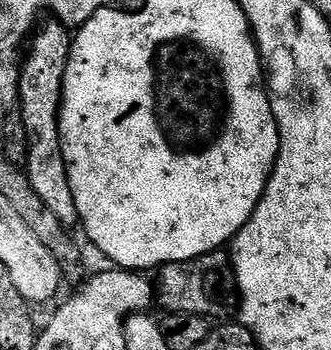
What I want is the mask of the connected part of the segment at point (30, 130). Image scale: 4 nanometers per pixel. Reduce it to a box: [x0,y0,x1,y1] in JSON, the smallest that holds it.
[17,19,79,227]

